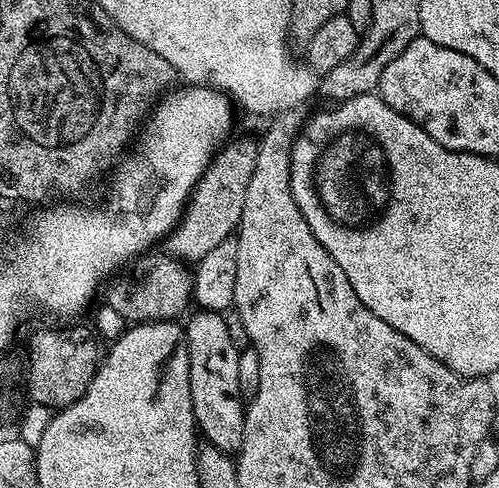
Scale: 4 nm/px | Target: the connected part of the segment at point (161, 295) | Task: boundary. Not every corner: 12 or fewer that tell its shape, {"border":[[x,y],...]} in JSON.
{"border":[[144,256],[106,282],[124,322],[169,321],[192,302],[192,270]]}

